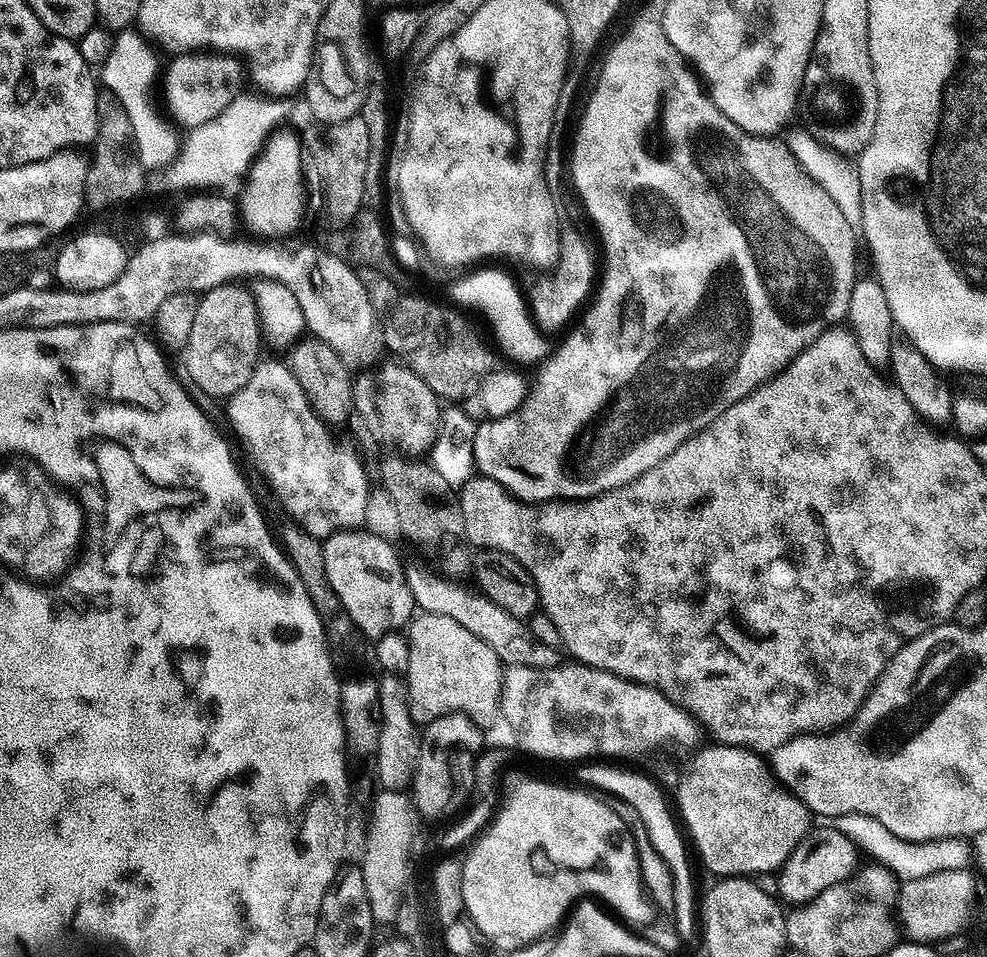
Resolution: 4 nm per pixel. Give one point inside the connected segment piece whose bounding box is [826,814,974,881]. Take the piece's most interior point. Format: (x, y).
(908, 859)

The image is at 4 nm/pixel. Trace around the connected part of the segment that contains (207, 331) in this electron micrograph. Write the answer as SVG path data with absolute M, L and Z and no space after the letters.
M240 286L213 288L203 293L196 305L194 330L190 334L188 348L204 356L200 364L200 384L206 391L231 394L251 383L250 366L261 359L262 345L258 309L253 297L243 292Z

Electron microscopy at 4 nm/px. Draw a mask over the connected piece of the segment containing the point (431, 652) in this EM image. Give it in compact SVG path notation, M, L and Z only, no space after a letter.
M428 610L413 615L406 625L408 642L408 666L406 669L406 687L409 713L417 725L425 726L442 715L465 713L483 730L488 730L495 720L501 719L500 686L504 681L504 668L498 654L482 638L470 634L462 622L452 616L438 614Z

